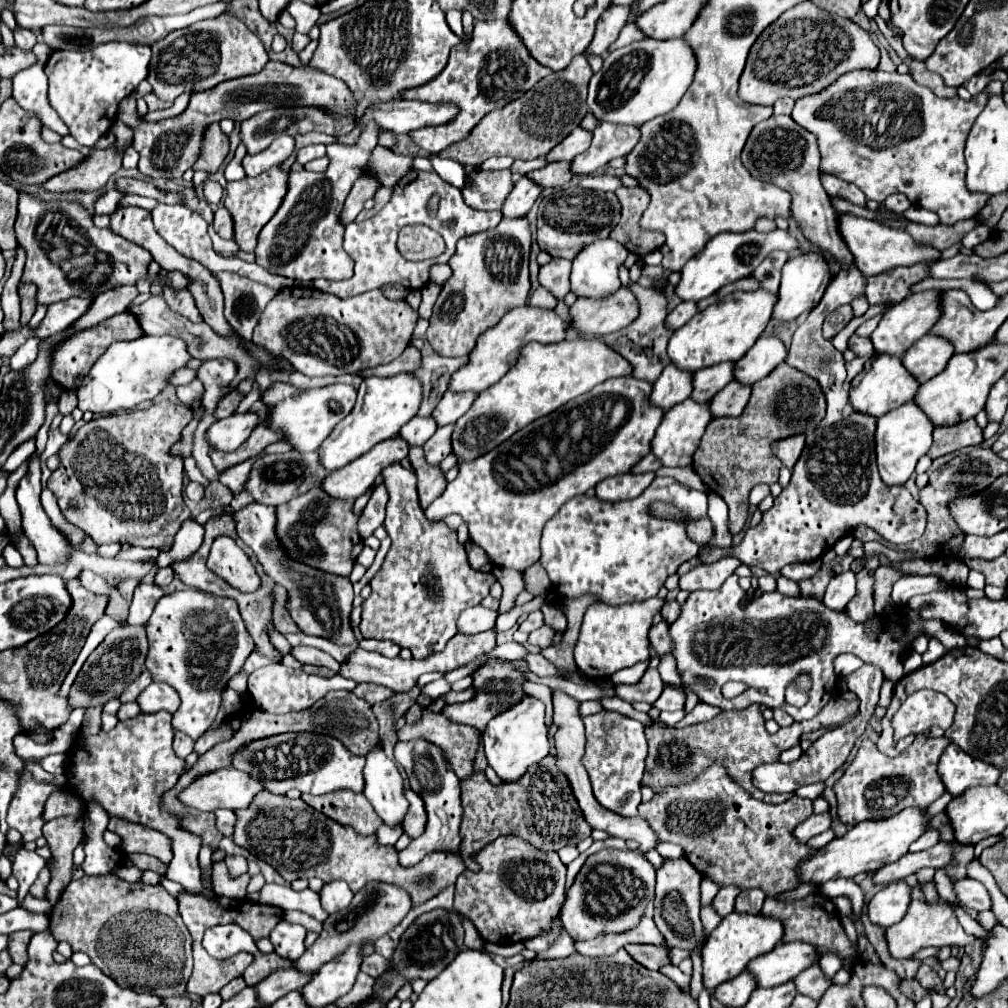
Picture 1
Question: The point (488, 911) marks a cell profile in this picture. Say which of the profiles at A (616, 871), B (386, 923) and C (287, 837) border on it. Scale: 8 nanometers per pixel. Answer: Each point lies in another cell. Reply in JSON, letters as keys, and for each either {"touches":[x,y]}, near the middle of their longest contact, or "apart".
{"A":{"touches":[563,899]},"B":"apart","C":{"touches":[459,874]}}

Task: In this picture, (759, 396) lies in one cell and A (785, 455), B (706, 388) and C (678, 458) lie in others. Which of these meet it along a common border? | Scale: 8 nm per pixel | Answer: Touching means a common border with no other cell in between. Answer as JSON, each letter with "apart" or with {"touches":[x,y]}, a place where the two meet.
{"A":{"touches":[782,438]},"B":"apart","C":{"touches":[699,441]}}

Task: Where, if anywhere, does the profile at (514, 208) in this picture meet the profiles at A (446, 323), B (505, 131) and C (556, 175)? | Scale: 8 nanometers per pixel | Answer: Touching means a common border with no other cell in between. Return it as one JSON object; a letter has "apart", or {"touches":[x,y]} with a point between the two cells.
{"A":{"touches":[514,218]},"B":"apart","C":{"touches":[534,182]}}

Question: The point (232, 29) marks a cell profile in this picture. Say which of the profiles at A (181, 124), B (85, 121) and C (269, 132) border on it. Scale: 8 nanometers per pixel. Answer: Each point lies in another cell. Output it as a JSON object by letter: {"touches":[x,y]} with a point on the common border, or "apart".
{"A":{"touches":[231,78]},"B":{"touches":[149,62]},"C":"apart"}

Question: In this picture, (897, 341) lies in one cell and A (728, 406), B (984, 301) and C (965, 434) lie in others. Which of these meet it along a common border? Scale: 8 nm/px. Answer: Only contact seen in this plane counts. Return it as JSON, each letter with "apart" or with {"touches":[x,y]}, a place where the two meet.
{"A":"apart","B":{"touches":[923,291]},"C":"apart"}

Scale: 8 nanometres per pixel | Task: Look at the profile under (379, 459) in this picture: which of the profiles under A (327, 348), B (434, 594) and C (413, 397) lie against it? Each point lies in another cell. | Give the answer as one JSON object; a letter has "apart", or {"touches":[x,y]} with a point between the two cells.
{"A":"apart","B":{"touches":[387,465]},"C":{"touches":[363,454]}}

